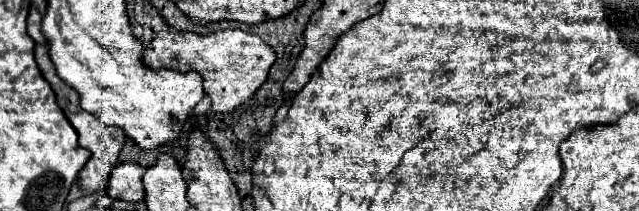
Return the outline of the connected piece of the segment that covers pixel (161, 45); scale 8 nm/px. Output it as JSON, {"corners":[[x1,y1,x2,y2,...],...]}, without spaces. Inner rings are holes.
{"corners":[[221,29,207,35,193,31,165,31,159,33,143,51,143,63,153,69,167,67,177,71,197,71,203,77,203,89,213,101,213,111,229,113,245,103,267,79,275,63,275,51,257,35,241,29]]}

